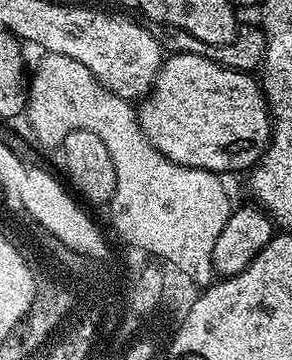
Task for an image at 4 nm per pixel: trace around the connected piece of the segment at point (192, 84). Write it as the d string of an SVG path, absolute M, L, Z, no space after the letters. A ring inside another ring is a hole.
M170 53L161 63L153 89L140 103L137 118L149 143L167 160L222 176L228 170L256 166L273 135L260 81L253 74L215 64L203 54Z

